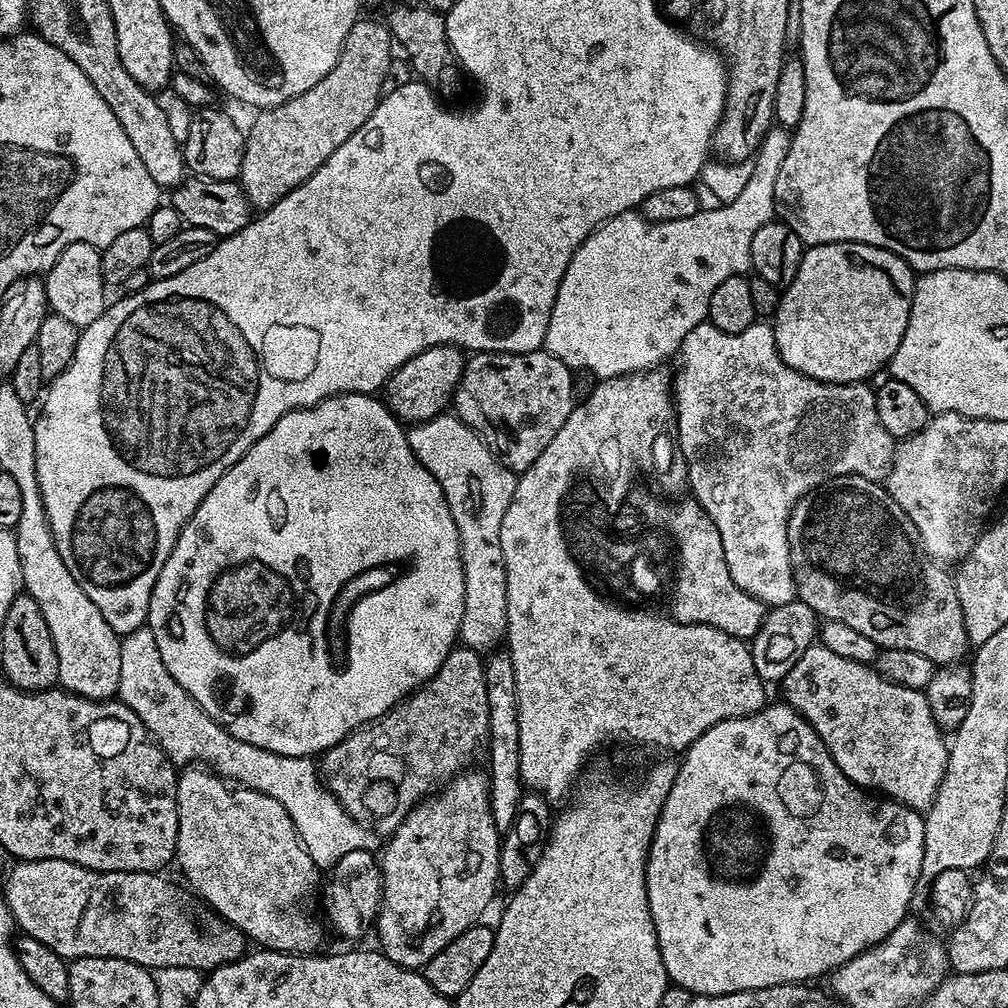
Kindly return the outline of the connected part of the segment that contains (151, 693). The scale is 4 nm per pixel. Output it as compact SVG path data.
M145 626L126 634L121 639L120 649L122 674L118 678L118 699L138 714L149 736L173 764L192 766L199 762L229 782L274 798L274 802L279 802L282 810L290 814L290 822L294 822L317 869L331 870L354 850L372 852L375 849L377 833L367 824L359 824L336 801L334 794L324 787L317 765L309 757L283 756L250 746L250 742L234 738L234 734L210 718L210 714L174 682L170 670L166 670L166 662L162 662L162 654L158 654L158 642L154 642L154 630Z

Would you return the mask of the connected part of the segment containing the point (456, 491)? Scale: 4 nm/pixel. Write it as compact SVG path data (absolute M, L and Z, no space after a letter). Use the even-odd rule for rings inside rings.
M441 414L421 424L413 424L407 429L410 450L434 474L438 486L442 486L442 494L446 494L446 502L450 506L450 514L454 514L454 522L460 535L460 553L462 554L462 570L466 582L466 598L464 613L460 623L459 639L463 647L472 648L481 654L491 653L501 647L505 639L508 623L506 622L506 562L502 562L502 514L506 514L506 506L510 506L510 498L514 498L514 486L517 473L511 472L496 459L496 454L489 450L475 430L466 426L455 414Z

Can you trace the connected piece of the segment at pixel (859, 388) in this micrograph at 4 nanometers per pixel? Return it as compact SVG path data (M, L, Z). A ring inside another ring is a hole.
M707 322L694 326L694 330L690 330L690 334L686 334L686 338L680 343L679 360L680 365L676 368L676 376L674 372L674 407L676 409L674 439L688 467L688 488L691 495L706 510L706 514L710 514L710 522L718 526L718 535L722 538L722 554L726 554L726 566L730 569L730 578L734 578L734 582L738 582L738 586L742 586L746 594L758 598L769 609L782 606L783 603L790 603L797 599L788 545L788 523L793 506L840 476L861 476L867 480L880 482L887 477L888 469L892 467L894 438L886 430L886 426L882 426L882 421L878 418L875 391L871 387L868 389L869 385L864 382L831 384L818 382L806 374L798 374L798 370L782 362L782 354L778 354L778 346L774 342L772 324L768 322L751 324L738 334L726 334Z

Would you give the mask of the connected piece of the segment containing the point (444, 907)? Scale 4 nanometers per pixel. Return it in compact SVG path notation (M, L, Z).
M464 770L452 777L439 789L438 794L425 796L415 808L406 814L406 818L396 827L395 832L387 837L388 845L384 848L384 853L379 853L378 863L380 865L380 910L374 925L374 932L380 935L379 951L383 952L390 962L394 962L403 968L413 970L423 970L438 954L438 950L446 950L454 938L461 936L467 928L481 919L480 916L492 904L492 899L496 896L496 888L500 884L500 841L502 834L494 826L494 814L490 810L490 798L488 797L488 777L483 771L472 772L473 770Z

